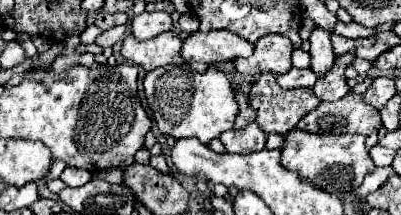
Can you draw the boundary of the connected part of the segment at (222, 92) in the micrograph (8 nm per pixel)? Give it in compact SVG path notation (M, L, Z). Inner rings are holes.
M187 64L161 66L157 70L147 72L143 86L157 128L165 136L173 138L195 136L201 144L209 146L213 138L219 138L223 132L233 128L233 122L239 112L235 94L231 90L231 82L221 70L213 66L203 74L191 70Z

